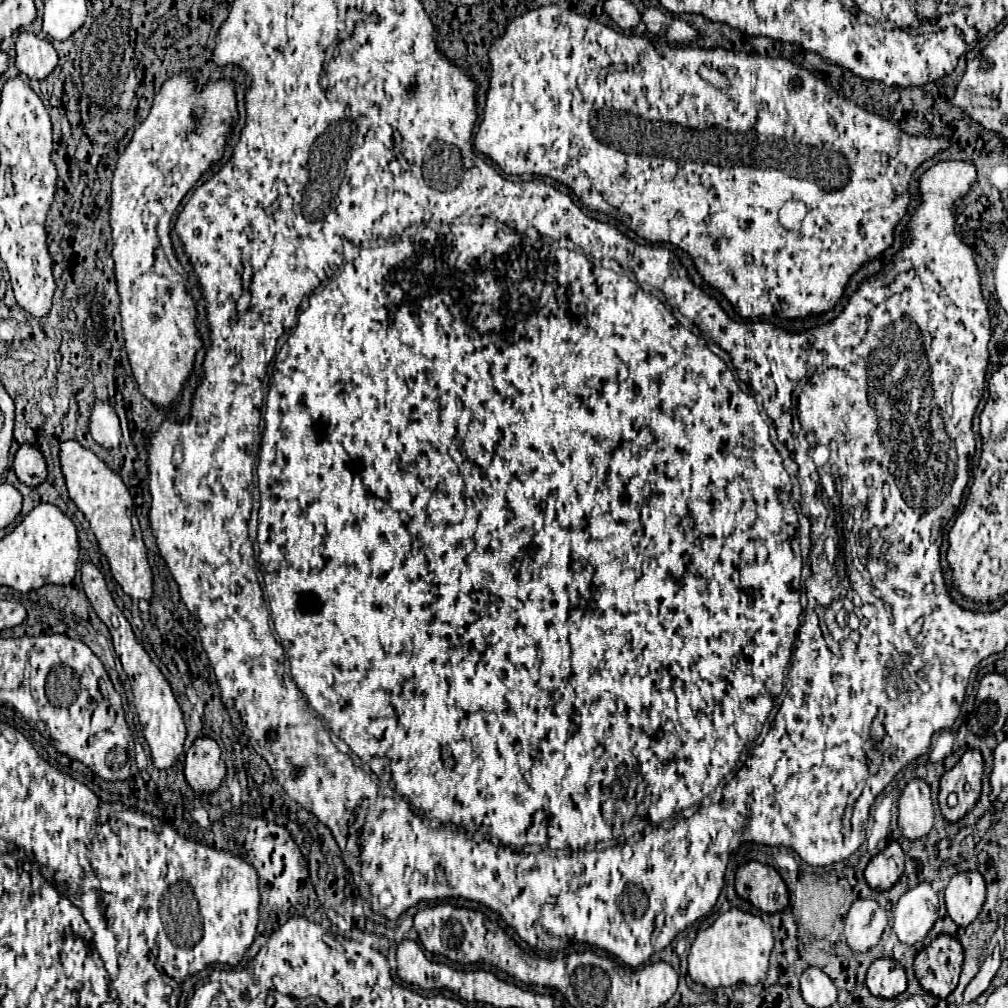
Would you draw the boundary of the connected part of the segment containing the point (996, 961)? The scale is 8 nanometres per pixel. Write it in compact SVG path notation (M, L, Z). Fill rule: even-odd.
M993 949L993 951L987 953L987 957L985 957L981 969L979 969L979 973L975 975L975 979L967 985L967 989L965 989L965 993L963 993L965 1003L975 1001L975 999L991 985L997 969L999 969L999 965L1001 965L1001 959L1003 959L1003 957L1001 957L1001 951L999 951L999 949Z

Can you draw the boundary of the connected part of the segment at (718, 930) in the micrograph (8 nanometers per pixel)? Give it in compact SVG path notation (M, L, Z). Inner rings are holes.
M731 909L705 931L699 931L689 949L689 977L707 987L731 987L737 983L755 985L765 979L769 967L769 953L773 949L771 927L751 913Z

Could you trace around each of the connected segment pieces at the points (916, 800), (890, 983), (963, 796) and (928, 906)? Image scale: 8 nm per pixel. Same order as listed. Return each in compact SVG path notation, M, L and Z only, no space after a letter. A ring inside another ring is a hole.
M913 779L899 797L899 829L907 839L919 839L931 831L931 825L931 789L923 779Z
M877 959L871 963L867 973L867 987L875 997L893 999L907 987L905 969L895 959Z
M977 749L965 751L959 763L943 773L941 789L939 789L939 807L941 807L941 815L947 821L955 823L961 817L965 817L967 811L973 809L975 801L981 795L981 777L983 777L983 757L981 751ZM949 793L959 795L959 803L955 807L947 805Z
M919 883L905 891L893 909L893 931L905 945L915 945L925 939L937 921L937 893L929 883Z

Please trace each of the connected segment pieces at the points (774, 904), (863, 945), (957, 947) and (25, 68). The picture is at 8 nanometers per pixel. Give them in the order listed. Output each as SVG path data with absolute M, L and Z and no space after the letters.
M751 861L737 869L735 891L741 899L749 901L765 913L783 911L789 903L785 881L773 867L759 861Z
M857 899L845 917L845 937L853 951L865 953L875 947L887 927L887 913L873 899Z
M939 935L915 957L915 977L927 993L945 999L957 987L961 965L961 943L951 935Z
M19 33L15 41L17 49L17 69L29 79L45 79L57 65L57 53L47 39L37 37L35 33Z

